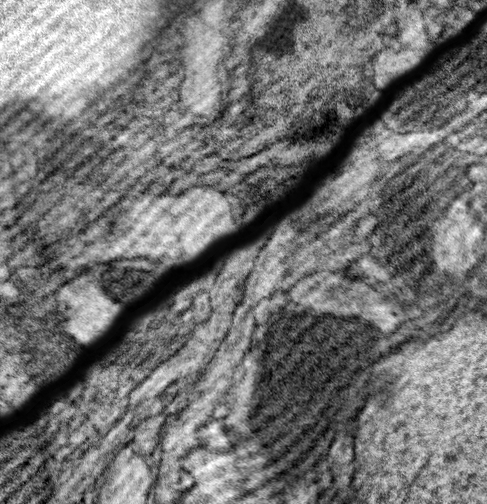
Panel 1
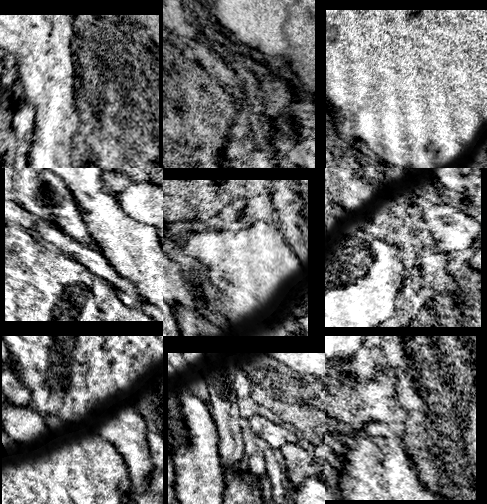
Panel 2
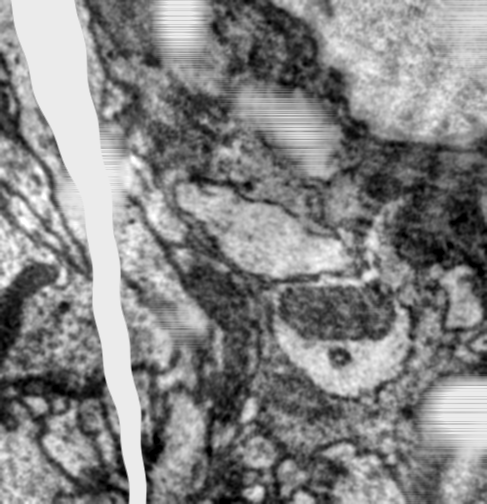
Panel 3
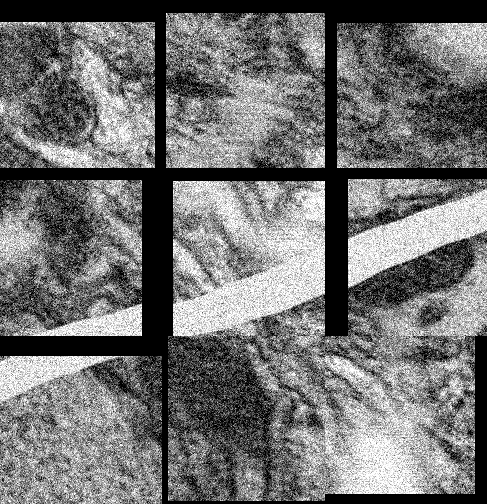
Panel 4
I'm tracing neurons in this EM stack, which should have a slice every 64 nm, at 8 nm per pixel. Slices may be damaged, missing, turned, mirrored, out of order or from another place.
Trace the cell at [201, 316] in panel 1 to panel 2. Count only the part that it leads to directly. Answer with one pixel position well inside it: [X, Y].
[242, 385]

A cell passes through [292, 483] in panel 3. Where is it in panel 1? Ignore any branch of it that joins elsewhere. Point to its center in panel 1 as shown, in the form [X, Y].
[145, 436]

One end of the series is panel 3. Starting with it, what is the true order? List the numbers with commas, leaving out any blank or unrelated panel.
3, 2, 4, 1

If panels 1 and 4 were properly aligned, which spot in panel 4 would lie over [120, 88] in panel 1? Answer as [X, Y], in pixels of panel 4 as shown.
[426, 48]

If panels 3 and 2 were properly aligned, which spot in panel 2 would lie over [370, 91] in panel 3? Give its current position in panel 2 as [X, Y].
[361, 117]

